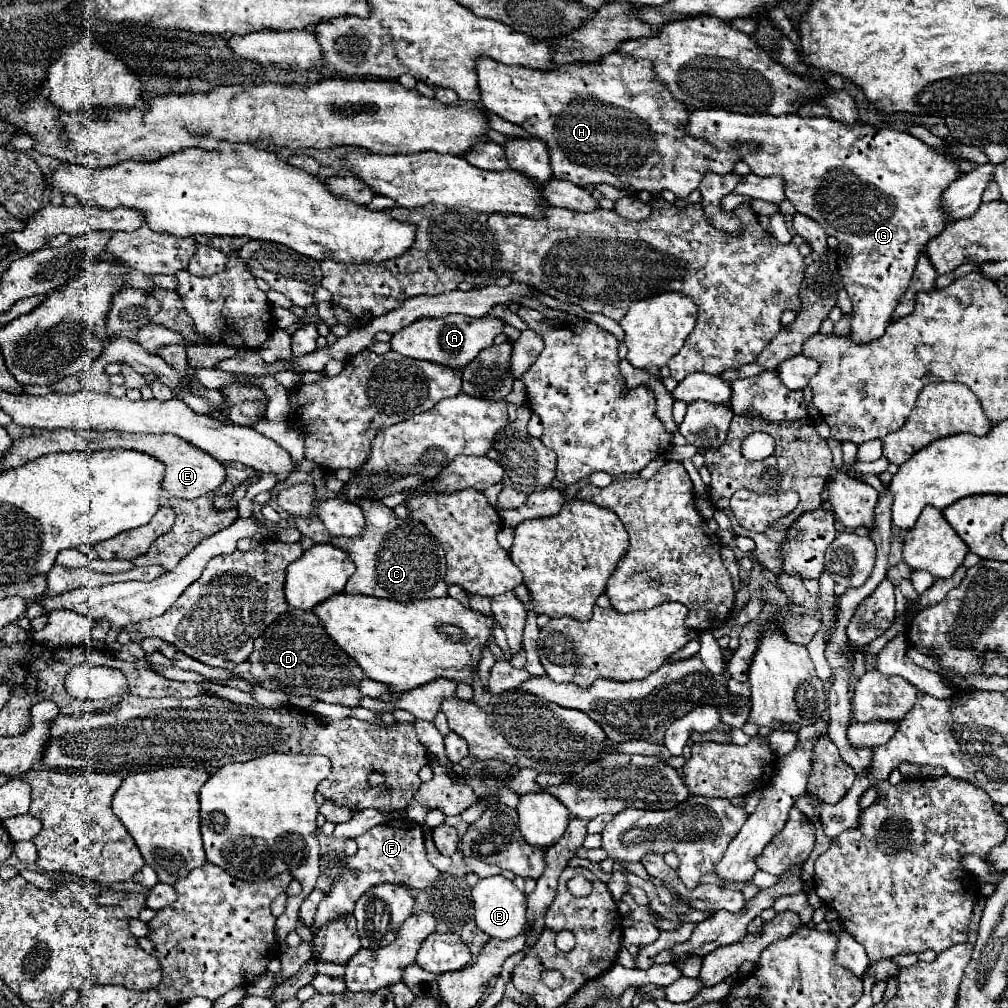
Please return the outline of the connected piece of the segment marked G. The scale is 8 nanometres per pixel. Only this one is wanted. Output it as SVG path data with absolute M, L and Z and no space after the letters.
M696 109L696 111L690 111L690 121L688 121L688 127L686 131L694 137L704 137L706 141L710 141L712 147L720 149L720 151L728 151L732 149L732 143L740 143L740 145L758 145L758 151L750 151L746 153L744 157L744 163L750 165L752 173L756 175L780 175L784 177L786 181L786 199L796 207L798 213L818 221L822 225L822 229L826 231L826 235L834 235L840 245L838 245L838 273L840 273L840 279L842 279L842 285L848 293L848 297L852 299L852 305L854 305L854 315L852 315L852 321L850 321L850 339L854 343L870 343L874 339L880 339L884 335L884 329L890 321L890 315L892 311L896 309L896 303L900 301L900 295L904 295L902 291L908 289L910 285L910 279L912 279L912 273L914 273L914 267L916 267L916 261L920 257L920 253L924 251L926 243L934 237L938 237L946 223L948 223L948 213L946 209L942 207L942 193L944 189L956 181L962 171L960 167L956 167L956 159L952 159L950 155L946 153L940 153L928 145L924 145L920 139L912 137L910 133L904 133L904 131L894 131L894 129L878 129L878 127L872 127L872 125L866 125L866 123L860 123L860 125L854 125L854 127L846 127L844 123L838 123L834 119L828 119L828 117L800 117L796 113L788 113L788 115L778 115L778 117L772 117L772 115L740 115L740 113L730 113L730 111L724 111L724 109Z

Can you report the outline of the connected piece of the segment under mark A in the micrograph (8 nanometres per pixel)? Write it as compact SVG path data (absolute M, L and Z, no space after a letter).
M446 315L440 319L418 319L412 325L400 329L398 333L392 335L390 347L396 353L402 353L404 357L414 357L414 359L424 359L432 361L444 367L452 369L464 369L476 355L494 345L494 337L502 333L504 321L496 317L482 317L482 319L466 319L464 315Z

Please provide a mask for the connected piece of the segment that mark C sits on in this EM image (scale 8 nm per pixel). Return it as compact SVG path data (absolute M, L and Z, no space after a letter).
M362 499L360 509L366 519L366 527L358 537L332 537L330 543L350 555L356 565L356 573L348 579L344 593L370 595L392 601L414 601L428 597L448 595L444 571L444 549L440 541L414 519L398 519L392 509L382 501Z

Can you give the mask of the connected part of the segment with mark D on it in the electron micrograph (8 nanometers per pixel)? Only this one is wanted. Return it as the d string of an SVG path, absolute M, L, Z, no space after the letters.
M288 609L282 613L260 639L254 643L254 651L248 659L252 663L250 673L262 683L262 687L272 691L282 691L286 695L310 695L318 701L346 705L346 707L360 707L360 699L364 697L358 689L358 683L366 677L360 665L348 657L324 631L318 617L312 611L300 611L300 609Z

